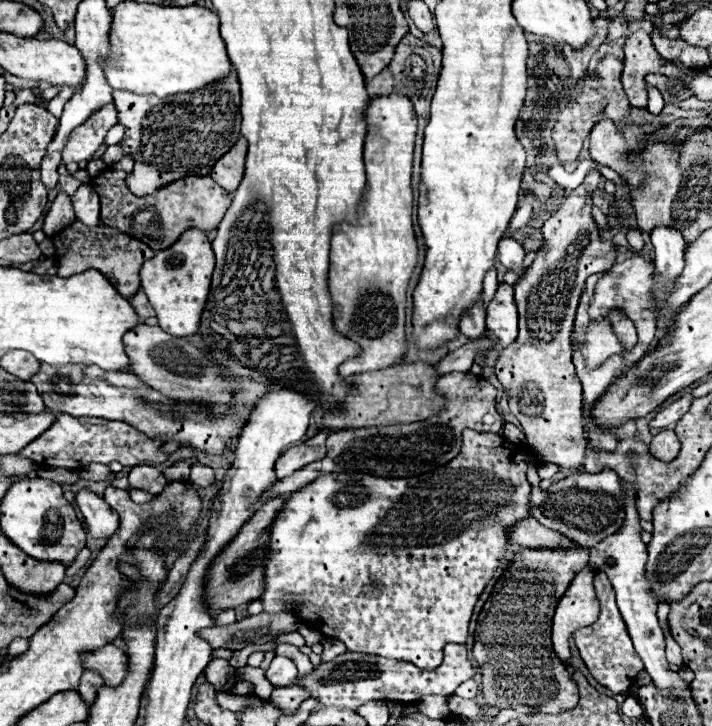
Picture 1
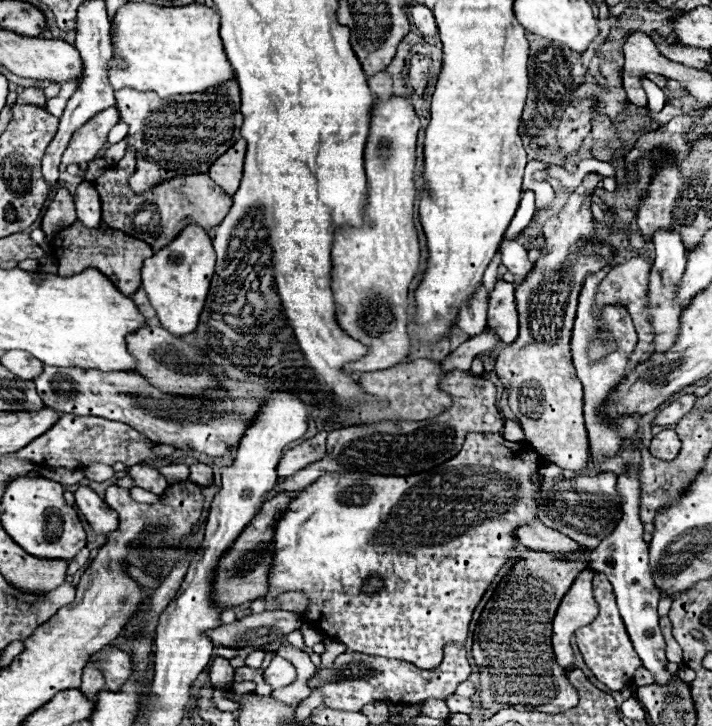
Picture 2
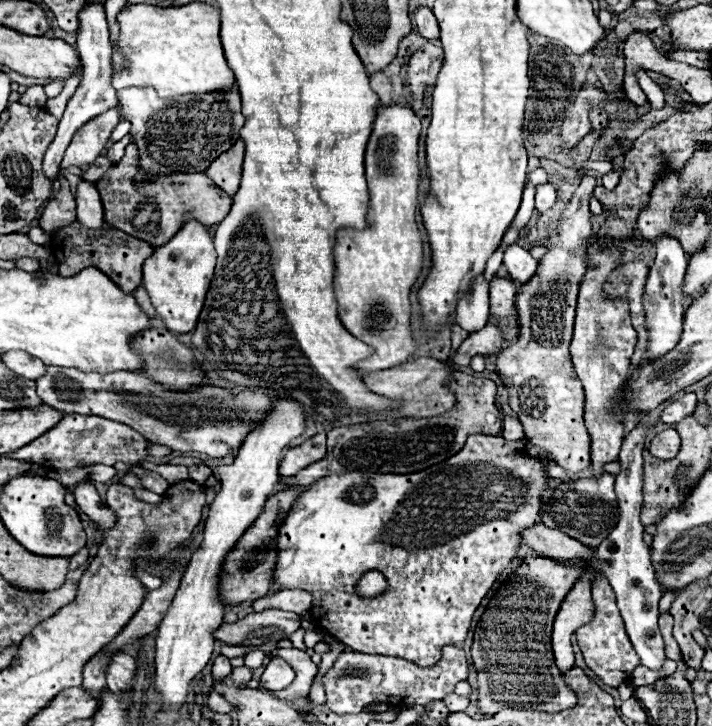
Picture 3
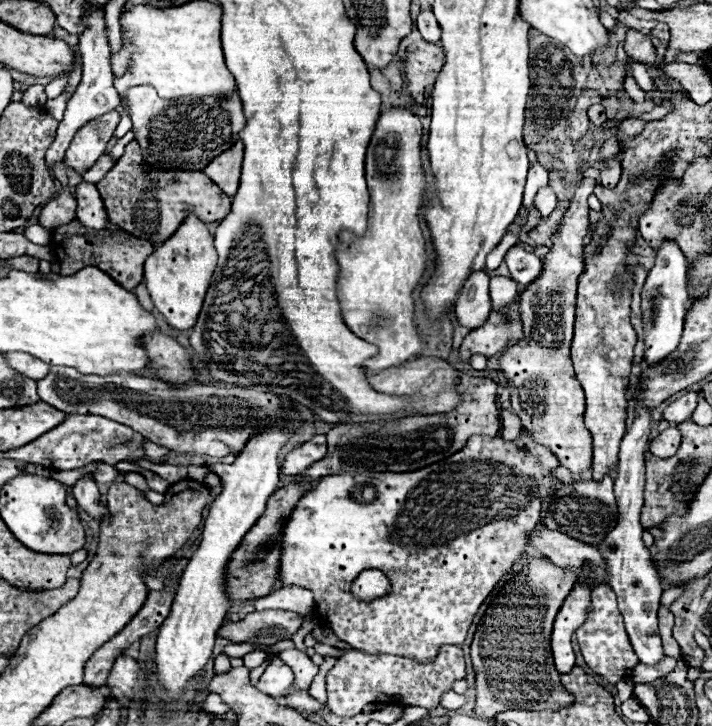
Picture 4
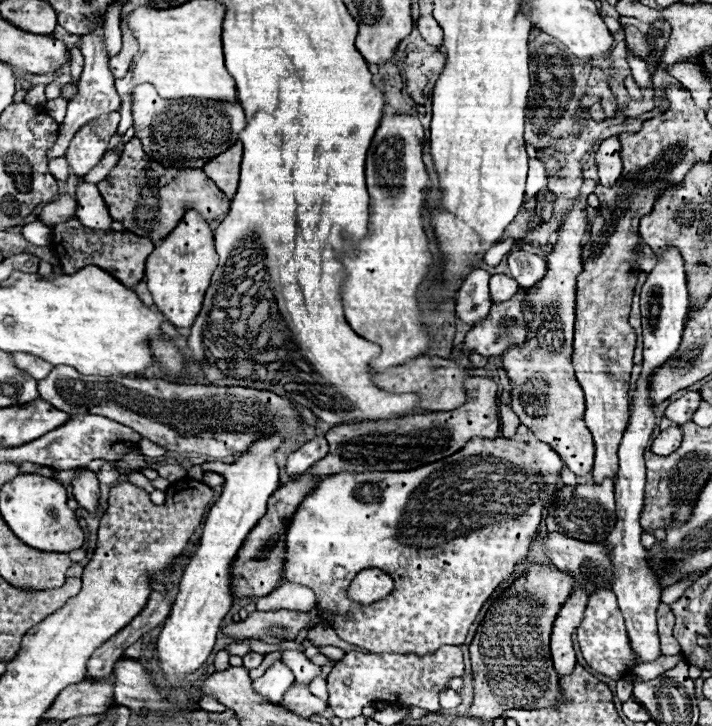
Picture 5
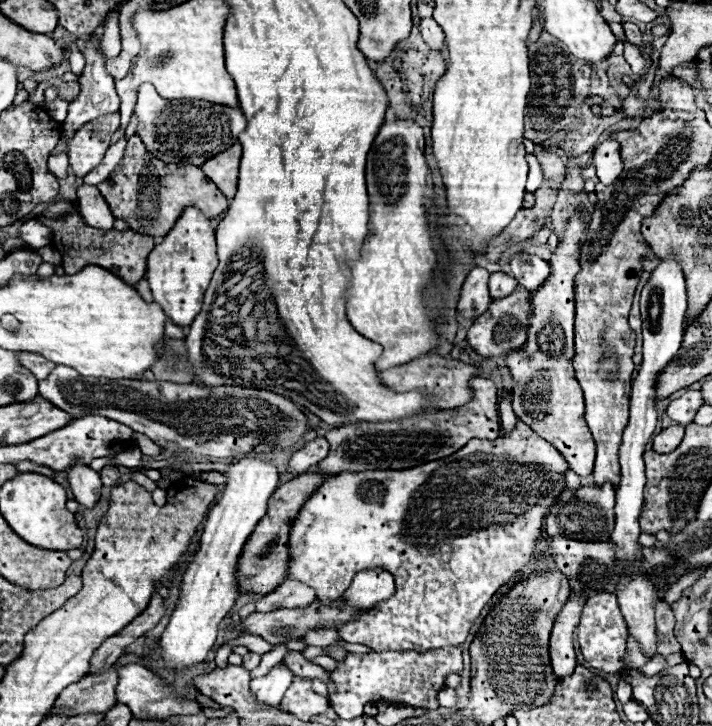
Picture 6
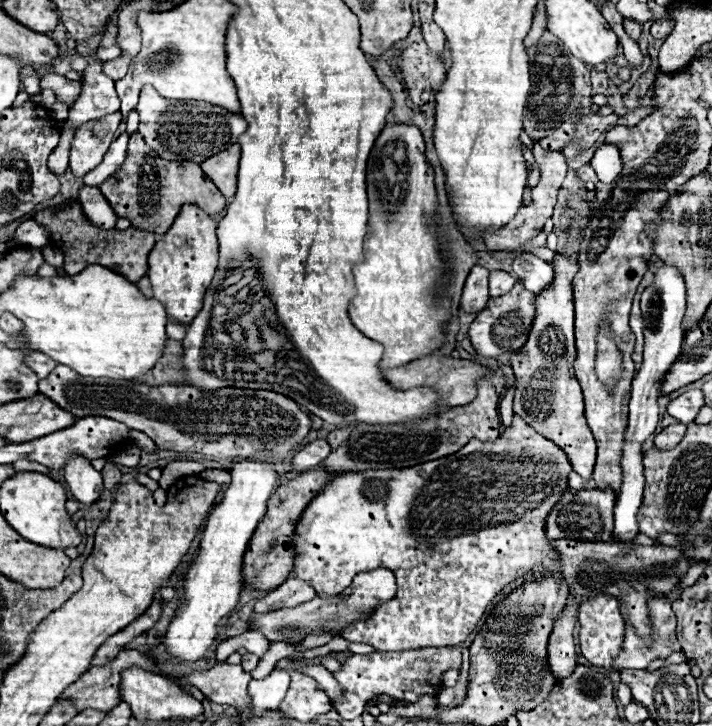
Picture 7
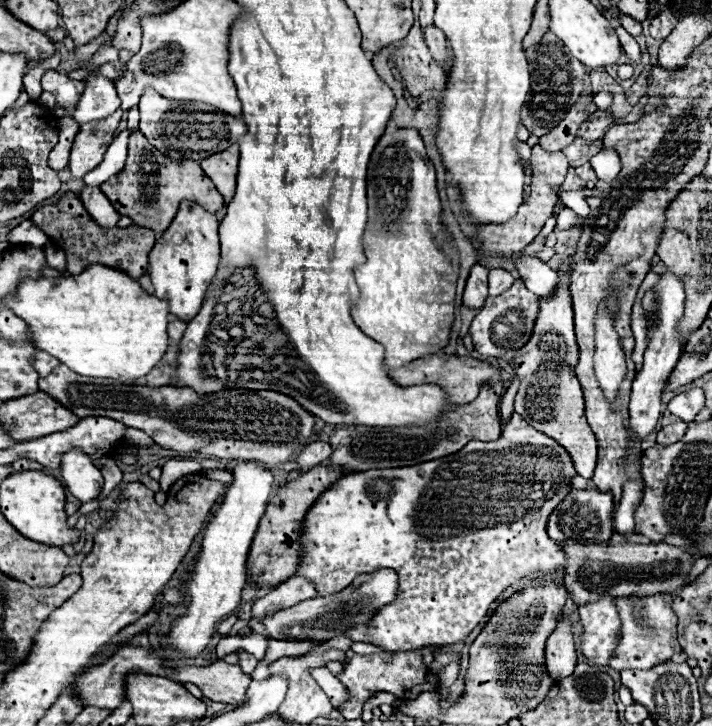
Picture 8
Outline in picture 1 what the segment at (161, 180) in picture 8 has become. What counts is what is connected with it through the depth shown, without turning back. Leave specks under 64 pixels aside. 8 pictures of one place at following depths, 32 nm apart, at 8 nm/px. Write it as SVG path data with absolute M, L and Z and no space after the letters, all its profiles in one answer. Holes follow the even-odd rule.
M122 158L120 162L108 166L100 176L90 180L90 186L100 196L100 220L106 226L118 228L132 238L148 244L154 252L172 246L188 228L200 228L202 232L216 230L232 202L232 194L224 192L224 188L220 188L210 176L188 176L160 188L154 196L138 198L124 184L130 172L132 160Z

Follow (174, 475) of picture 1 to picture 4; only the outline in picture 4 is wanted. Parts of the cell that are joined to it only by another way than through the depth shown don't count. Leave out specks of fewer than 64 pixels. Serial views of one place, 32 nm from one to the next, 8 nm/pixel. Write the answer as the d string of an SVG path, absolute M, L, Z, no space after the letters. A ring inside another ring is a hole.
M144 458L130 462L145 470L156 472L158 476L162 476L162 478L164 478L164 480L168 480L170 484L174 484L174 482L178 482L178 480L182 480L182 478L186 478L186 476L188 476L188 474L186 474L186 466L172 466L172 464L154 464L145 460Z

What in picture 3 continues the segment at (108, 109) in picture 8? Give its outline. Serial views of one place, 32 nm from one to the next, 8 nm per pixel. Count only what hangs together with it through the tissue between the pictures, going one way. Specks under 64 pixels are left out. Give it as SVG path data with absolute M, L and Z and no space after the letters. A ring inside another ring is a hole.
M86 4L80 10L80 32L78 32L78 40L76 40L76 50L80 54L82 60L82 82L78 86L78 90L74 92L74 96L68 100L66 112L60 118L60 126L58 126L58 134L52 140L52 144L48 146L46 154L44 154L44 174L54 182L58 178L58 166L62 162L64 150L68 148L74 132L78 128L82 128L88 120L92 120L92 116L98 116L100 112L106 112L108 108L116 108L118 106L118 98L116 98L116 90L112 88L112 44L110 44L110 34L108 34L108 22L106 22L106 12L104 12L104 4Z

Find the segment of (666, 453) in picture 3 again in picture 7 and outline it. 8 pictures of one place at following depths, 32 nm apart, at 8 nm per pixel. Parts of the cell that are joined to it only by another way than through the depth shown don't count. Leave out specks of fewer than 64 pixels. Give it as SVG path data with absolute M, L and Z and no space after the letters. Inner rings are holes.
M672 424L672 426L664 428L660 434L656 434L654 448L658 448L658 450L674 448L684 438L684 432L686 432L686 424Z

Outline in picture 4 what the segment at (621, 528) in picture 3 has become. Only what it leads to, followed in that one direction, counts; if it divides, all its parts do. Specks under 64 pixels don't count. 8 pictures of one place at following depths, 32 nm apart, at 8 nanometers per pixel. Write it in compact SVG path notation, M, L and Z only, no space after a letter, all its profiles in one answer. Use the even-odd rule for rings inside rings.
M638 406L636 420L632 428L624 434L622 444L620 444L620 462L618 462L618 474L614 480L614 492L616 492L616 502L618 502L618 522L616 522L616 528L604 538L604 542L598 548L606 560L608 582L618 596L618 608L624 616L630 642L642 664L656 666L664 658L662 640L658 634L658 620L656 620L660 594L662 594L662 582L656 574L656 568L652 566L652 560L650 560L652 554L642 542L644 528L640 524L640 510L644 504L644 450L648 446L650 428L652 428L650 410Z

